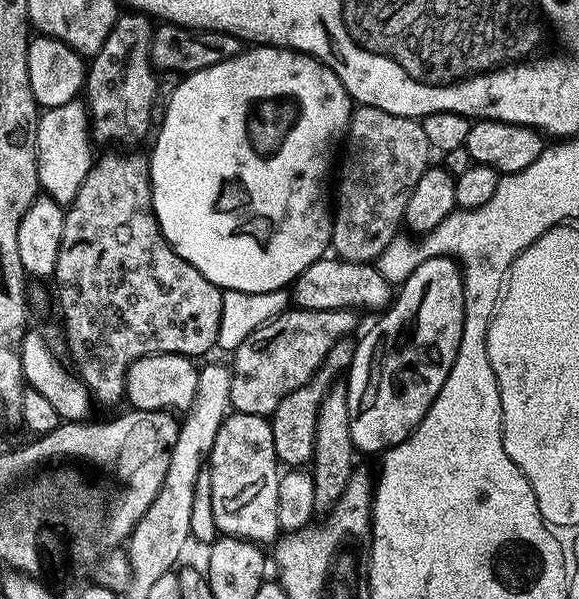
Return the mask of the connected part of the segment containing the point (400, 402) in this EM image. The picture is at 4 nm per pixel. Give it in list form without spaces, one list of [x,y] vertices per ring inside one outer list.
[[[451,257],[427,258],[418,268],[408,277],[399,287],[394,301],[379,315],[380,318],[364,334],[364,339],[355,343],[352,351],[352,361],[347,367],[346,385],[348,387],[348,419],[350,420],[350,438],[352,445],[357,451],[360,450],[380,450],[387,451],[389,448],[396,446],[399,442],[411,436],[416,425],[426,416],[426,412],[434,404],[438,392],[442,392],[442,384],[446,384],[446,376],[450,376],[450,368],[458,356],[458,348],[462,340],[464,331],[464,275],[457,263]]]

